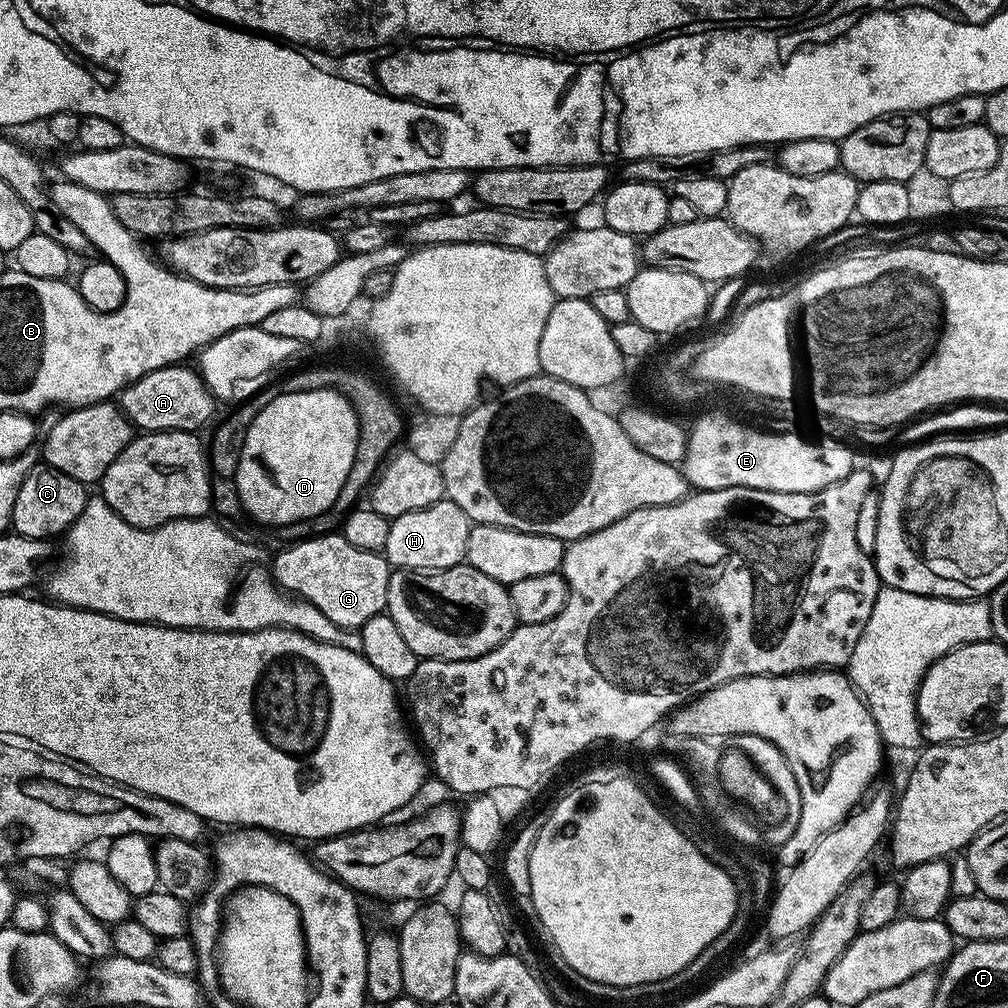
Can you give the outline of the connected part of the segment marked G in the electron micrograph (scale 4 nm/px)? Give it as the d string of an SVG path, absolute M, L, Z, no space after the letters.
M321 534L289 545L270 564L272 579L285 593L310 602L330 622L353 630L387 609L390 565L381 553L358 550L343 534Z

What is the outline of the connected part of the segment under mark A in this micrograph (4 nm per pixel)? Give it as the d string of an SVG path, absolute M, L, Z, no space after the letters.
M183 363L168 364L164 368L154 370L142 378L138 378L128 388L124 389L118 397L118 407L124 417L132 423L133 429L141 433L146 432L195 432L213 419L212 411L218 407L212 392L204 384L199 371L195 367L184 368Z

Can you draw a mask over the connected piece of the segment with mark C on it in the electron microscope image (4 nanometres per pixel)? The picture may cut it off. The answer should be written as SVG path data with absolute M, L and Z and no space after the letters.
M37 466L26 474L26 482L22 482L22 490L14 502L14 518L11 531L17 536L46 540L56 535L67 533L72 523L82 514L86 506L89 489L80 480L70 478L70 474L62 474L62 470L54 470L47 466Z

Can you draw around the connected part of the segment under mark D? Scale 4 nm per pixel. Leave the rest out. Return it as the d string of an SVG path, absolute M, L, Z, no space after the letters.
M319 388L318 390L302 390L301 392L291 392L281 396L271 397L269 405L263 407L252 422L244 428L244 441L240 457L236 463L236 496L240 499L240 504L257 520L260 524L285 524L291 526L298 524L302 520L313 520L323 512L329 511L332 504L338 498L338 493L342 491L342 486L346 486L346 474L350 474L350 466L354 466L354 454L360 445L360 416L356 413L355 403L348 399L336 388Z

